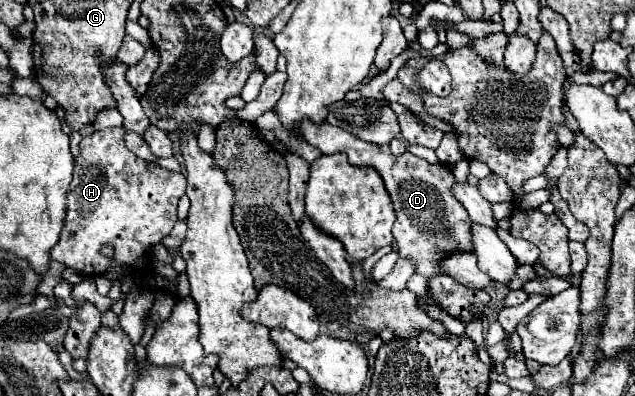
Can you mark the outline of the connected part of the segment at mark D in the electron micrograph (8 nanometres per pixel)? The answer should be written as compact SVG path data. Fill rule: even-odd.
M301 121L301 125L297 125L297 133L301 133L303 141L317 147L323 155L329 155L333 151L345 151L351 165L375 167L381 173L397 213L393 225L393 237L399 247L399 255L411 257L417 263L419 275L433 277L441 273L439 271L441 257L449 253L473 251L471 221L465 213L465 207L451 193L451 185L455 183L455 177L449 167L439 163L429 165L425 159L415 157L409 151L403 155L393 155L387 145L365 143L353 137L351 133L327 123L313 125L313 121Z

